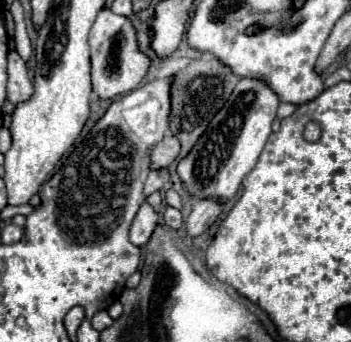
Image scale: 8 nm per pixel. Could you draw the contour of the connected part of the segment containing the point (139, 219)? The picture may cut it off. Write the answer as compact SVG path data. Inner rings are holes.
M144 202L130 226L130 242L134 246L144 246L150 240L156 224L158 224L158 214L148 202Z

